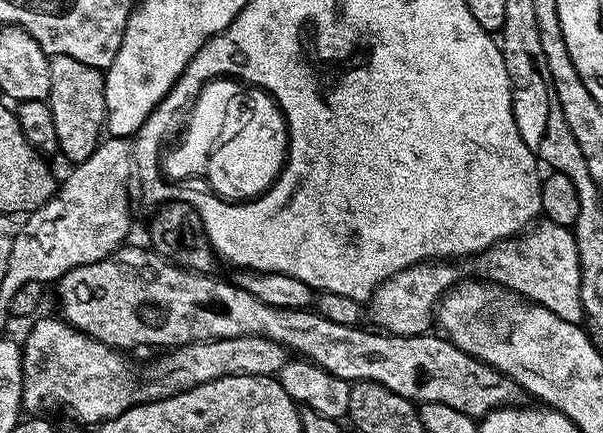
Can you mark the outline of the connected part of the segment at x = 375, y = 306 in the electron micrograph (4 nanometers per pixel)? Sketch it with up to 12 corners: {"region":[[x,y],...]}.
{"region":[[457,262],[413,264],[385,280],[367,316],[390,336],[424,336],[462,279]]}

